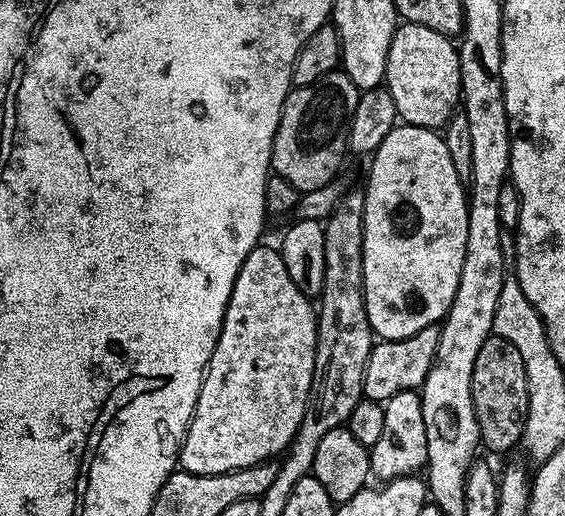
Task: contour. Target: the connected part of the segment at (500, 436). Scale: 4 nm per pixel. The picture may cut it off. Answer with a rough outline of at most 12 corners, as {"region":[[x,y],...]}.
{"region":[[490,334],[475,354],[480,443],[516,449],[527,422],[519,350]]}

